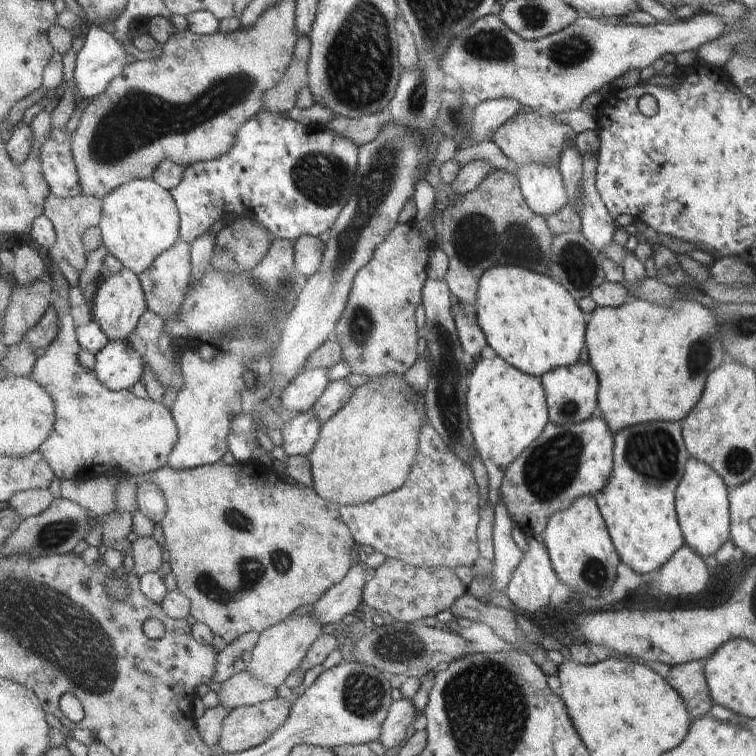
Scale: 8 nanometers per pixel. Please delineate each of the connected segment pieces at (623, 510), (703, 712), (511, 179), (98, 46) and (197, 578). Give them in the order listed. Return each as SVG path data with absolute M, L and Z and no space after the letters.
M656 421L634 425L613 435L613 469L606 486L594 497L621 562L638 574L645 576L659 570L685 543L676 518L675 492L689 457L680 422Z
M699 661L687 662L671 667L667 681L676 694L684 700L684 706L692 720L704 718L712 708L712 698L704 678L704 664Z
M501 169L490 172L472 192L447 207L439 221L443 249L451 260L446 280L461 304L476 303L481 276L495 266L521 266L549 274L548 254L553 235L543 216L528 206L515 174Z
M85 24L86 38L83 49L79 52L79 59L75 74L75 82L83 95L84 103L88 98L98 98L107 93L111 88L112 81L124 74L127 69L128 51L122 44L114 38L114 34L107 31L104 27Z
M255 459L251 463L240 463L230 465L220 461L212 465L204 465L198 468L176 470L174 466L168 466L155 471L151 476L151 483L157 484L165 492L168 500L168 516L161 526L161 539L165 545L171 562L172 571L179 582L179 589L191 598L193 604L192 620L198 620L207 624L218 636L221 636L227 644L236 642L248 632L257 631L263 633L265 630L286 622L292 617L300 606L314 606L323 600L323 596L334 586L338 586L346 580L356 564L356 550L359 548L355 534L351 527L343 519L341 505L320 496L315 488L298 484L290 484L284 475L278 474L273 468L265 468Z

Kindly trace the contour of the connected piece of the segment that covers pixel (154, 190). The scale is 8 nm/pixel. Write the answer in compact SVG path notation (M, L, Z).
M155 178L136 180L114 190L104 200L101 224L104 244L118 260L136 274L147 273L156 260L172 250L181 239L181 210L171 190Z

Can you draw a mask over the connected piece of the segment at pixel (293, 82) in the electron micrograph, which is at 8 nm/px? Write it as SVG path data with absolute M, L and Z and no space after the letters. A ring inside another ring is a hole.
M311 35L300 36L295 61L285 79L274 90L267 92L265 110L272 112L288 112L298 106L300 94L310 84L309 64L312 56Z

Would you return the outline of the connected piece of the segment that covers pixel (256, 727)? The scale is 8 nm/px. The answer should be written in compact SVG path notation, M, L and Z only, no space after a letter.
M277 696L272 700L257 705L246 705L232 711L232 714L224 722L224 732L219 742L226 753L238 754L256 748L268 742L290 718L292 718L293 704L283 696Z

